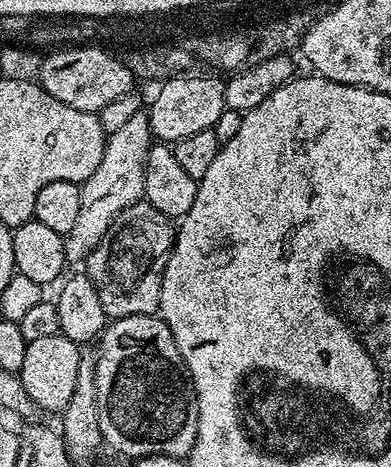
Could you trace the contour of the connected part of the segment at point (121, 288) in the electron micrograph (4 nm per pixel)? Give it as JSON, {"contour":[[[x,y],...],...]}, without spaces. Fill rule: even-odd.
{"contour":[[[145,200],[132,204],[117,219],[117,225],[85,259],[87,278],[97,288],[101,308],[108,319],[159,314],[159,293],[167,256],[175,243],[176,227]],[[87,266],[87,267],[86,267]]]}

